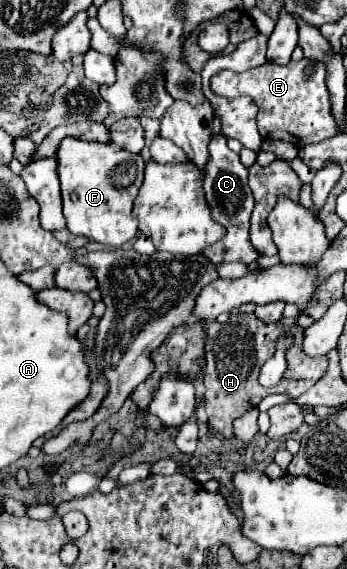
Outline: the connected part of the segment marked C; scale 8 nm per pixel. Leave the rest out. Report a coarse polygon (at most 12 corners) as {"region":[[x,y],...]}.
{"region":[[210,142],[202,188],[226,228],[202,252],[210,262],[258,260],[250,242],[254,196],[248,168],[226,146]]}

